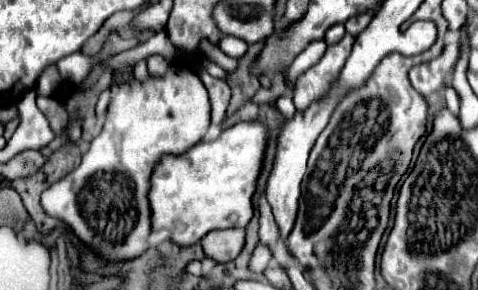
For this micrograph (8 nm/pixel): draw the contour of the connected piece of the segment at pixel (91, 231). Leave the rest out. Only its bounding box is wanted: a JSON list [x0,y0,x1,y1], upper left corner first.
[42,65,210,261]

